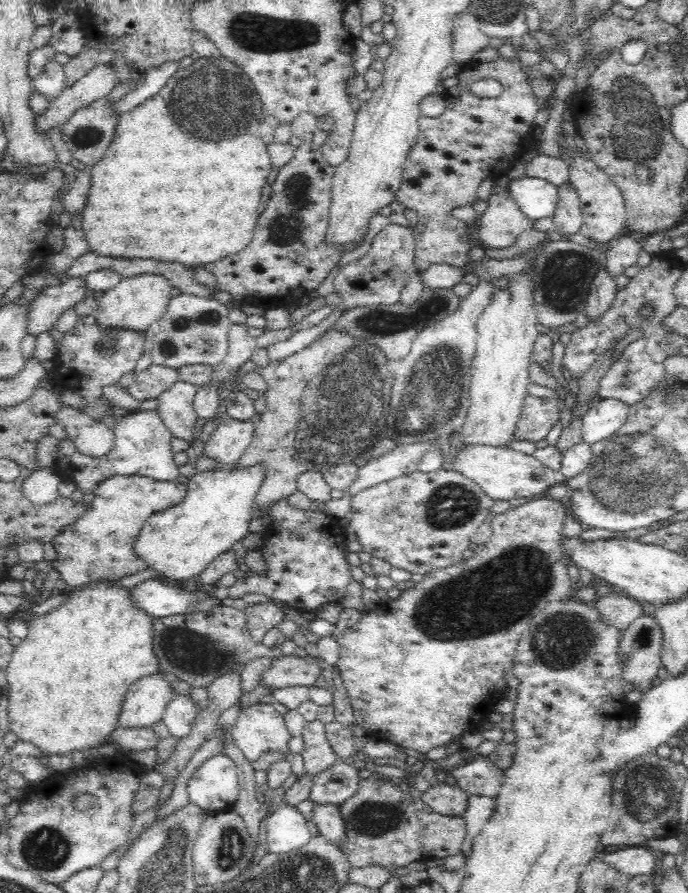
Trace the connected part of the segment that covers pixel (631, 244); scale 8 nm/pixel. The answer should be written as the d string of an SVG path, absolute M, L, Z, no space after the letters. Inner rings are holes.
M622 233L605 252L606 265L604 270L615 280L616 277L624 275L624 270L637 264L640 250L641 247L638 245L636 235Z

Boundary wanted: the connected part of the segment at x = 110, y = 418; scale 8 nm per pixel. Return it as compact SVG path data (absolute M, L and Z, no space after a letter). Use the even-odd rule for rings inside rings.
M94 315L79 317L76 326L65 332L64 340L57 345L57 357L53 360L52 368L52 386L67 387L74 390L76 394L82 394L88 401L88 408L84 408L83 412L98 422L107 422L112 425L120 418L134 413L119 407L113 412L111 402L103 398L102 388L110 384L114 385L126 373L134 369L147 346L145 333L128 329L108 330L96 323Z

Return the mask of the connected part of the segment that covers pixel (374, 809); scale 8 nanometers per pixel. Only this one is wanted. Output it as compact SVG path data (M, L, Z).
M378 773L362 779L358 792L338 806L345 827L344 839L338 844L338 848L346 855L348 865L354 868L378 865L395 872L397 868L407 867L417 860L431 862L437 857L445 859L461 852L461 846L468 834L468 824L462 815L452 817L436 813L422 800L404 793L398 785L392 785L390 781L380 778Z

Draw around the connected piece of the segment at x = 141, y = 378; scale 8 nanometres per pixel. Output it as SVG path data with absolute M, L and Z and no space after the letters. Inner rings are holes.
M152 363L137 373L128 392L138 401L158 398L164 391L180 381L179 369Z

